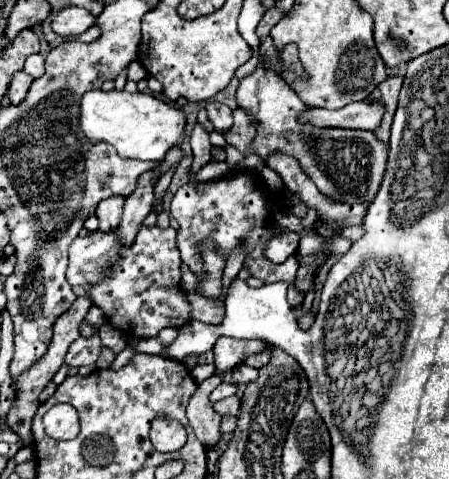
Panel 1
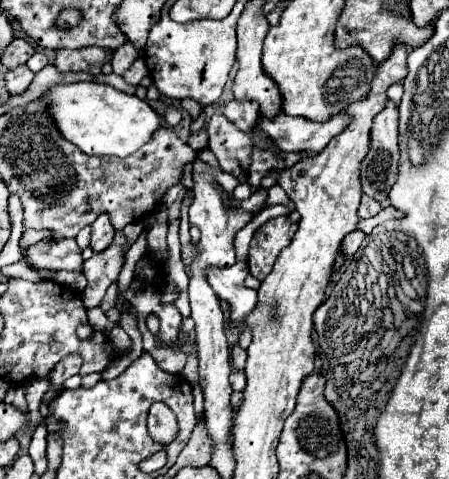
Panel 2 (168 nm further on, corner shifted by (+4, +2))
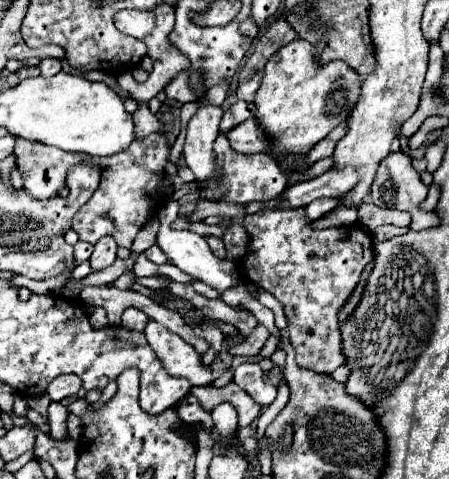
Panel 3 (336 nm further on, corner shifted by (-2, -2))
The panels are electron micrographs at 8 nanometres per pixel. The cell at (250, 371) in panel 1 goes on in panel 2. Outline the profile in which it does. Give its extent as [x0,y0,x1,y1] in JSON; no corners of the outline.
[231,343,247,369]

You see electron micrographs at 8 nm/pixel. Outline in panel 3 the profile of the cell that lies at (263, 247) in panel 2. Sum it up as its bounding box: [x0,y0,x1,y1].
[239,209,373,373]

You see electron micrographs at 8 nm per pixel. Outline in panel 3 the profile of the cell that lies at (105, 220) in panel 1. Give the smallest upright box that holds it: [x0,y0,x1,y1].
[91,235,117,271]

